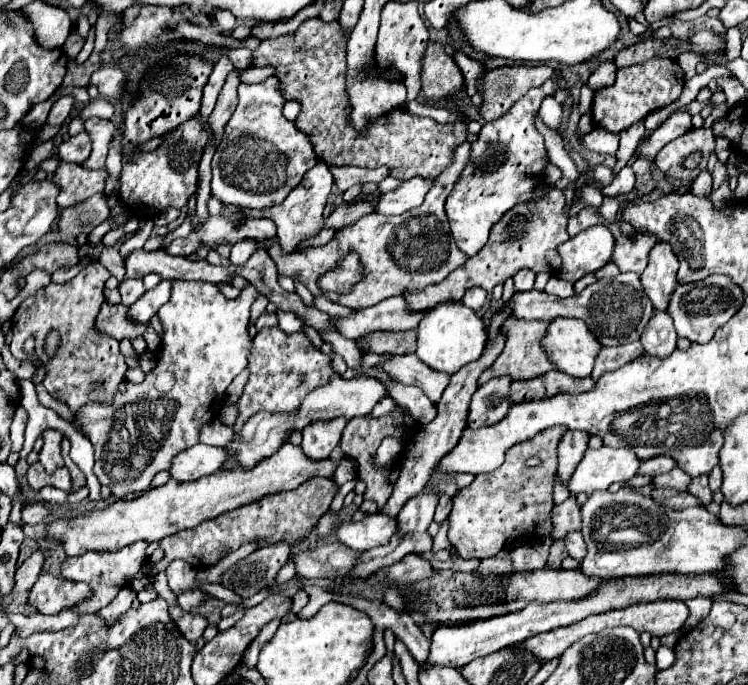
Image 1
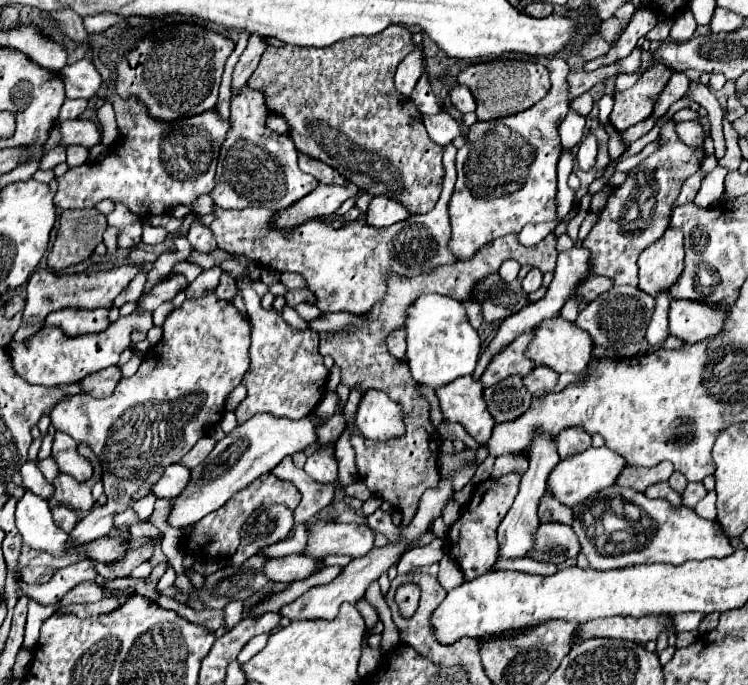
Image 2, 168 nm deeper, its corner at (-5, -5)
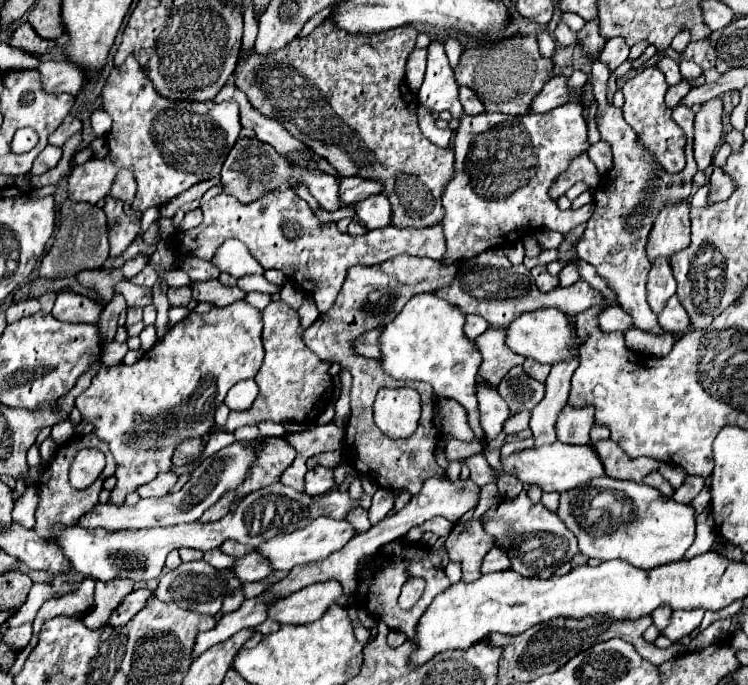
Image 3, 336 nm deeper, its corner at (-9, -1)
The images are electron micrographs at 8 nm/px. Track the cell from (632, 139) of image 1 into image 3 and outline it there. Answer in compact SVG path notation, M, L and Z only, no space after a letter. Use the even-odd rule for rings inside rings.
M681 82L681 84L677 84L677 86L671 86L669 92L667 92L667 96L665 96L667 106L669 106L669 108L675 108L675 106L687 96L687 92L689 92L689 84L687 84L687 82Z

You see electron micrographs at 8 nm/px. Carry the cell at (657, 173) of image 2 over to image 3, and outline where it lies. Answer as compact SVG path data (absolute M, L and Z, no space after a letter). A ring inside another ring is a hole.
M591 60L591 86L593 86L593 100L597 104L597 130L601 140L611 146L613 154L613 168L601 176L599 186L593 192L593 216L587 222L585 234L577 244L577 254L581 260L589 262L597 268L599 276L603 276L613 292L617 294L619 304L625 312L631 314L633 326L651 334L663 334L663 328L657 324L657 316L647 304L647 272L649 260L645 254L647 236L651 232L653 220L659 210L667 202L681 202L687 200L691 194L693 176L697 172L697 164L693 158L693 110L679 104L673 108L673 120L683 129L686 137L685 156L686 166L679 174L667 174L665 170L647 162L643 148L637 144L637 136L633 128L623 120L621 108L615 108L607 102L607 80L611 72L599 60Z

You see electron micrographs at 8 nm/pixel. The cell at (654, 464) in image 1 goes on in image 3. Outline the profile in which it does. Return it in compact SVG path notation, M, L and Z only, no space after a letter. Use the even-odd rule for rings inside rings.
M613 440L593 442L597 448L597 456L601 456L601 464L605 464L605 474L617 480L641 482L649 472L655 472L661 462L651 458L629 458Z

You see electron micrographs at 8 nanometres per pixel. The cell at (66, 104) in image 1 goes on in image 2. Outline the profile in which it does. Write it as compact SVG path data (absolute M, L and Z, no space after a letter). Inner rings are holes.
M65 100L63 104L63 120L75 120L87 108L87 100Z

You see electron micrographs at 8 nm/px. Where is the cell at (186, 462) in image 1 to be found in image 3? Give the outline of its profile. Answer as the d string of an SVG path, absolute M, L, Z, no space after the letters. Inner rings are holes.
M163 472L161 476L157 476L157 480L141 486L137 494L141 498L159 498L159 496L165 496L175 482L177 482L177 476L173 472Z

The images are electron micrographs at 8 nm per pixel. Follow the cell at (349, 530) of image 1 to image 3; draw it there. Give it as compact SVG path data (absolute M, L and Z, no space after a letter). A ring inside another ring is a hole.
M317 518L313 520L309 526L299 528L297 532L285 534L285 536L275 536L273 540L265 540L265 544L259 544L257 552L269 562L269 566L279 572L279 574L287 574L293 566L297 564L307 564L307 562L315 562L321 560L333 552L337 552L339 548L343 548L351 538L355 536L355 528L345 522L345 520L333 520L333 518Z

